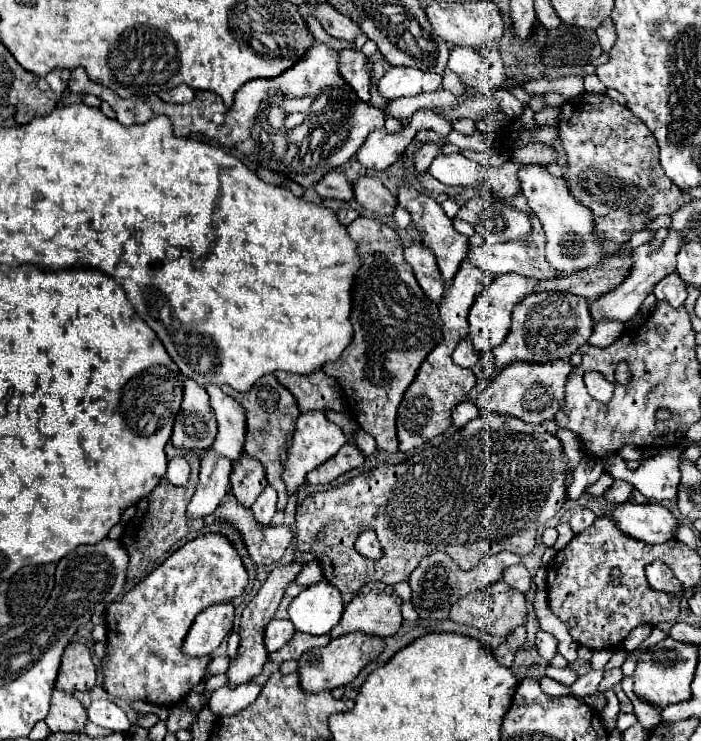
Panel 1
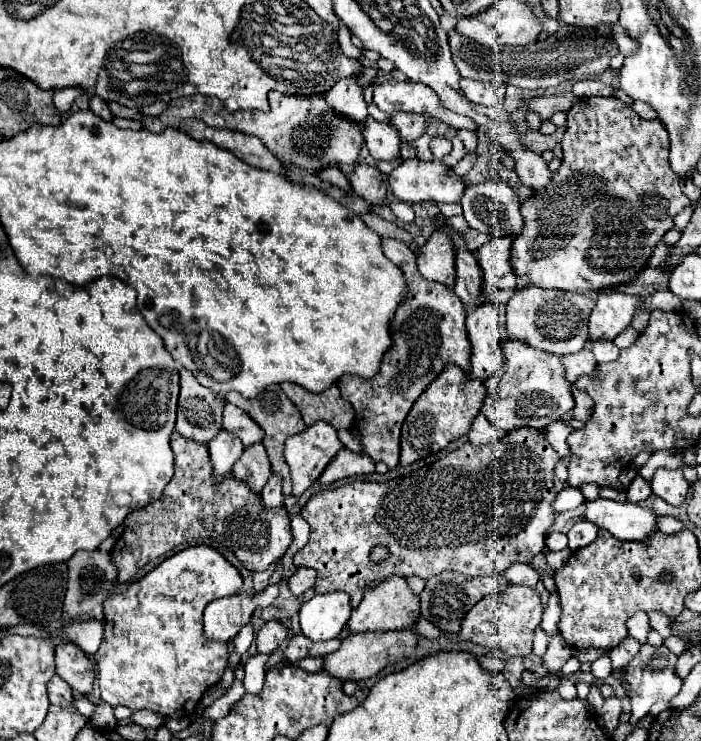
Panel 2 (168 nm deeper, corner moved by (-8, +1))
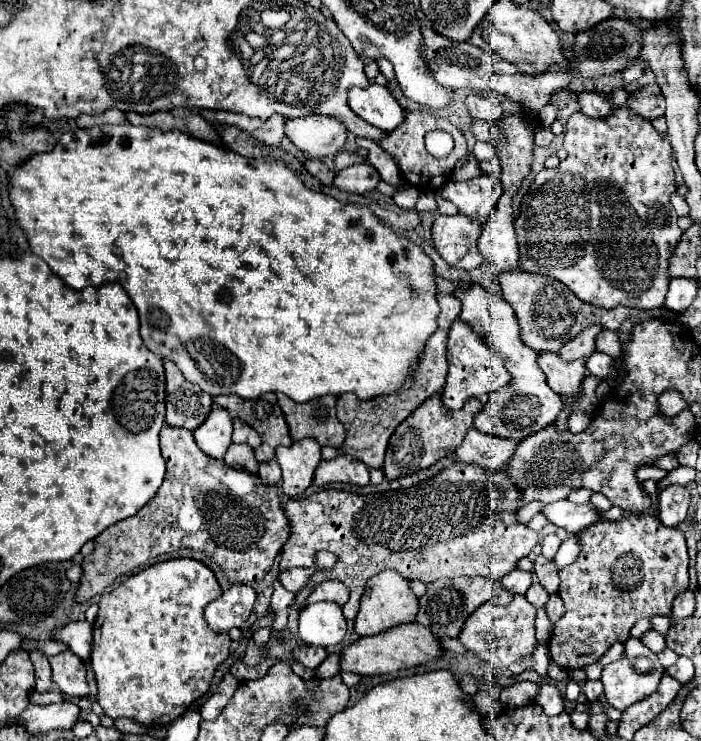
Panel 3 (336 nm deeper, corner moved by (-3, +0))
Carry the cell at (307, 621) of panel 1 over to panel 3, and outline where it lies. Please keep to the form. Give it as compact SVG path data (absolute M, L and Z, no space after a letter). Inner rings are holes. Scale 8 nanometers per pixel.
M319 601L299 611L299 637L303 643L317 647L331 647L343 641L347 631L341 605L333 601Z

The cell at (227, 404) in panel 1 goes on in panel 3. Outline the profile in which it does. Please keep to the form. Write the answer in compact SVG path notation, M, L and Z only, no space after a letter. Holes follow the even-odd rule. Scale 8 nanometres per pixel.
M235 417L233 419L233 443L247 443L255 449L255 447L259 447L261 437L257 435L255 429L251 429L247 423L243 423L241 419Z

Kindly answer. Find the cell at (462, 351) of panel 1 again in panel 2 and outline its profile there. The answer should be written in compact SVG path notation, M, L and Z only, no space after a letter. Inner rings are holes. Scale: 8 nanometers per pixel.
M384 238L382 242L382 250L388 256L390 262L394 262L406 276L408 282L408 300L396 310L396 316L392 320L392 340L394 346L390 348L390 352L384 356L384 362L380 366L380 372L372 378L372 380L364 380L364 378L354 378L354 376L342 376L342 380L338 382L340 394L346 402L352 404L354 412L356 412L356 428L360 432L360 442L364 448L364 454L368 454L374 462L384 462L388 464L388 468L396 468L398 466L398 458L400 458L400 426L406 418L406 414L410 412L412 404L418 400L418 396L428 388L428 384L448 366L448 364L456 364L460 366L464 372L468 372L470 366L470 342L466 336L466 308L460 302L460 298L446 286L438 284L438 282L430 282L426 278L422 278L422 274L416 270L416 256L410 252L410 248L398 240L392 238Z

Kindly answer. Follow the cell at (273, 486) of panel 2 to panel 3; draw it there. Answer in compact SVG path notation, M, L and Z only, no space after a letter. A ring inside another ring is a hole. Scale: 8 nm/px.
M271 459L267 463L261 463L259 465L259 477L267 485L277 485L279 479L281 479L281 467L279 467L277 459ZM273 477L277 477L277 481L273 481Z

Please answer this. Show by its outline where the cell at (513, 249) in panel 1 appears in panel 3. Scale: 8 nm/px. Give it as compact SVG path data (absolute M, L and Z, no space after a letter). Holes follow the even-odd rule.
M619 107L599 119L577 111L567 119L563 147L567 159L555 169L537 173L521 199L521 211L515 219L519 269L557 279L581 301L595 307L661 307L671 279L667 259L683 235L677 227L677 213L669 201L675 193L675 181L673 151L667 135L659 133L651 121L633 113L629 107Z

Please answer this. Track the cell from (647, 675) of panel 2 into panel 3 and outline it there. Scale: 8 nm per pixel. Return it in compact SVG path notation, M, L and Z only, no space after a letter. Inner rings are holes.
M629 637L627 643L625 643L625 653L619 661L615 663L609 663L603 667L603 673L601 673L601 683L605 687L605 697L609 701L611 707L623 711L627 709L629 705L653 695L659 687L659 681L663 677L663 667L659 665L657 661L657 655L653 651L649 651L641 639L637 637Z

